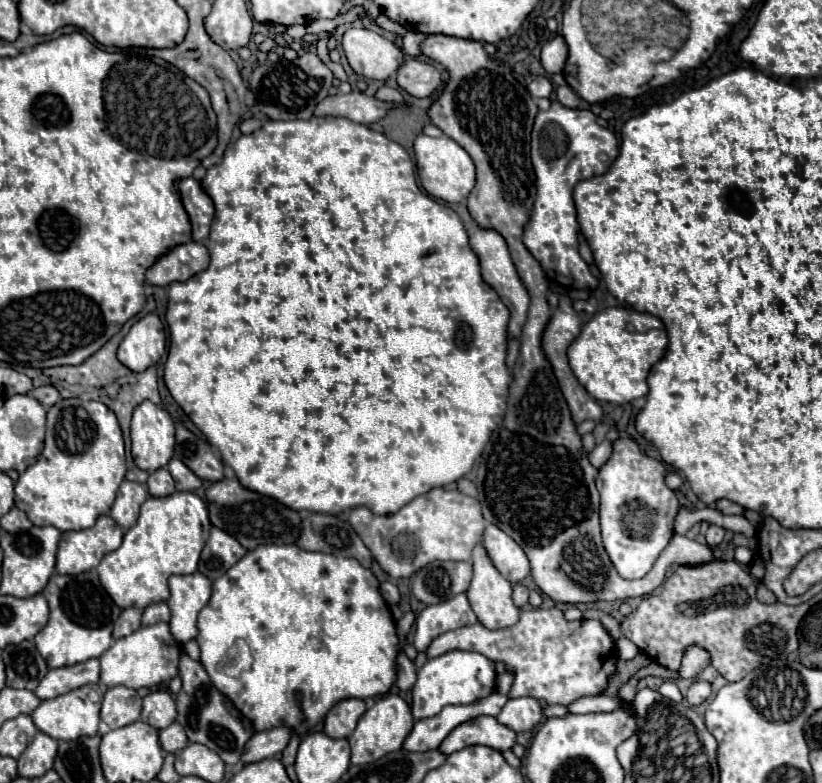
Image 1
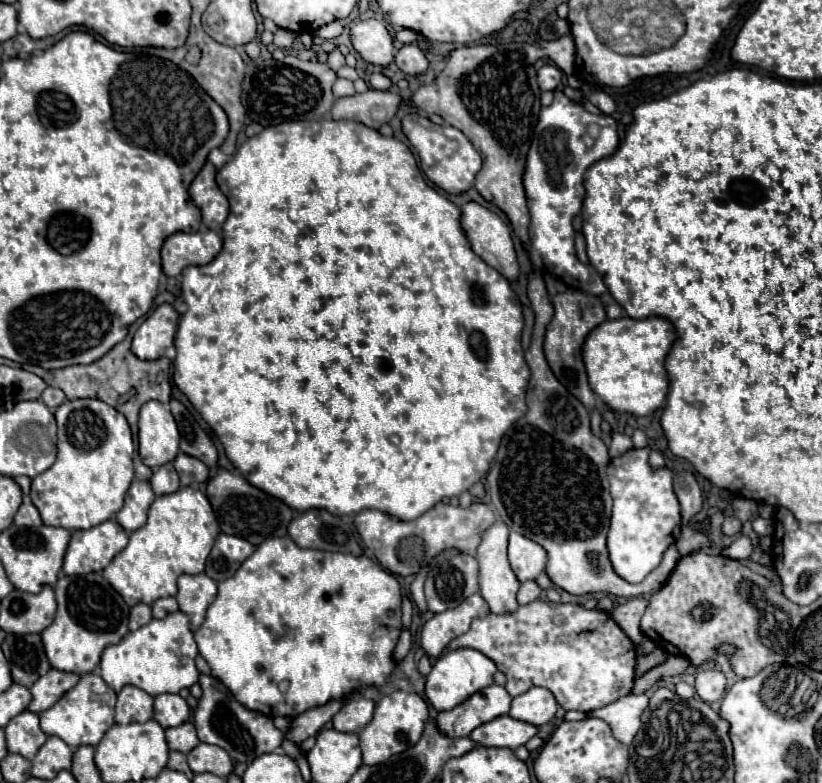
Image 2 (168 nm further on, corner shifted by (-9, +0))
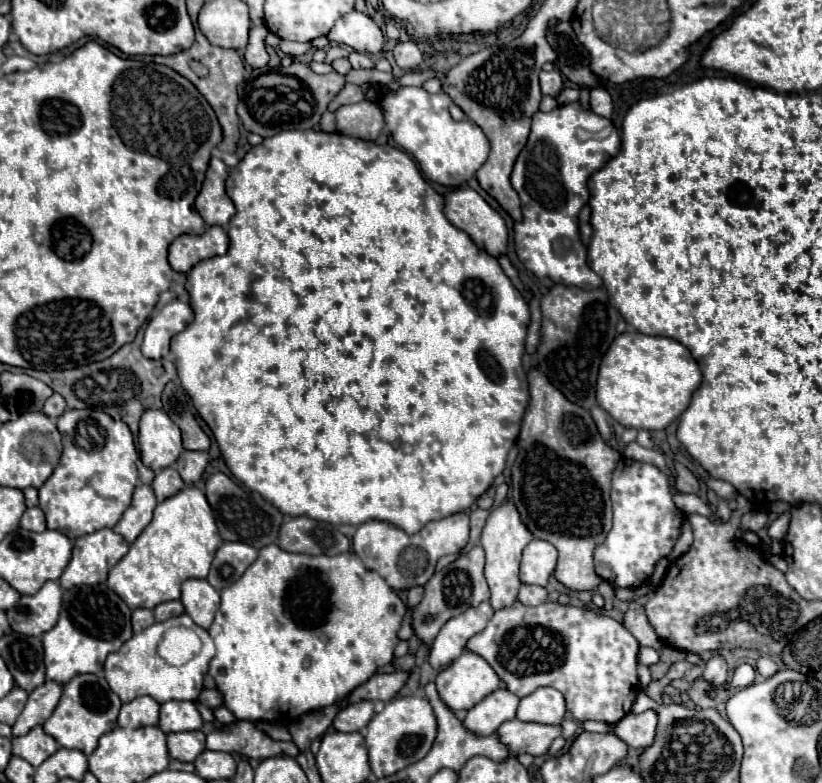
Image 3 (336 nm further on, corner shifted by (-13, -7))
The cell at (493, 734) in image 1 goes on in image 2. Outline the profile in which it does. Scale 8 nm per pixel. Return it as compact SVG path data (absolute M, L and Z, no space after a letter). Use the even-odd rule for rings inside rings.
M509 715L497 717L481 727L477 727L471 733L471 739L479 745L485 747L507 747L507 749L517 749L525 745L531 737L537 735L537 727L525 721L517 721Z

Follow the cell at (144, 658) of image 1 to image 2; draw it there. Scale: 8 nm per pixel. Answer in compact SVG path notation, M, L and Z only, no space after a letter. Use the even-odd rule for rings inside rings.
M175 611L163 619L153 619L151 623L139 627L137 631L127 633L117 645L109 645L101 657L101 677L103 681L119 693L125 685L135 685L149 695L161 693L179 693L197 683L199 673L195 667L197 643L189 627L191 617L183 611Z

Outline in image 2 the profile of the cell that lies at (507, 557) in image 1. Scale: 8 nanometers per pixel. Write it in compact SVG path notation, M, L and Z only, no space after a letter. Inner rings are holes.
M511 531L509 561L511 561L511 567L517 575L517 579L523 583L523 581L535 579L541 571L545 571L547 551L539 543L523 537L521 533Z

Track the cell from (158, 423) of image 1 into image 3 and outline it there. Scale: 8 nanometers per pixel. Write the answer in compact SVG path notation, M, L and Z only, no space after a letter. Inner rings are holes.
M163 410L143 412L139 422L139 450L143 464L151 470L171 466L183 452L181 432Z

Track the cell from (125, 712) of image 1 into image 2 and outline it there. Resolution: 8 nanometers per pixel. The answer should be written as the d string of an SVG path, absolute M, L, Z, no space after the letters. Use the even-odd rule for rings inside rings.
M127 685L117 695L115 723L143 723L153 717L153 697L139 687Z

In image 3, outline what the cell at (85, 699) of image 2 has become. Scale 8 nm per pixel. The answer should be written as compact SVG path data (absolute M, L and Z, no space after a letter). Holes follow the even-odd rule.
M87 674L87 676L75 676L71 684L63 686L63 696L59 700L59 706L51 714L51 718L43 724L43 730L53 736L59 746L63 748L75 748L83 754L91 754L97 748L97 742L103 734L117 728L117 714L121 708L119 696L111 692L107 680L103 676Z

